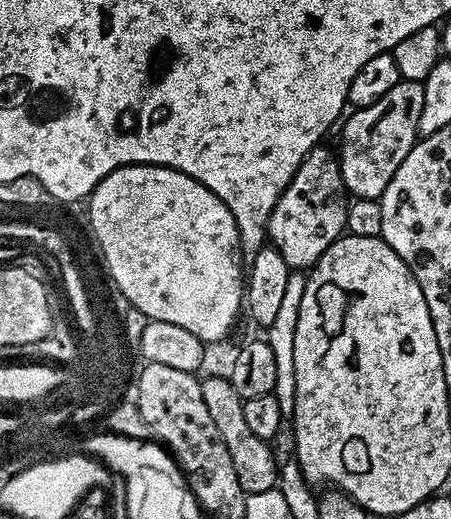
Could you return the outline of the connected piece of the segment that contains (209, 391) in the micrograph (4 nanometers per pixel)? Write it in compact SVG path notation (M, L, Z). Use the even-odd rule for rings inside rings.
M229 376L201 378L204 391L204 404L216 423L216 431L220 431L220 439L224 439L224 447L228 447L228 455L232 459L232 468L236 471L236 479L240 479L240 487L246 494L259 493L275 488L279 484L279 462L274 462L274 453L267 442L251 432L244 420L244 407L241 397L236 395Z

